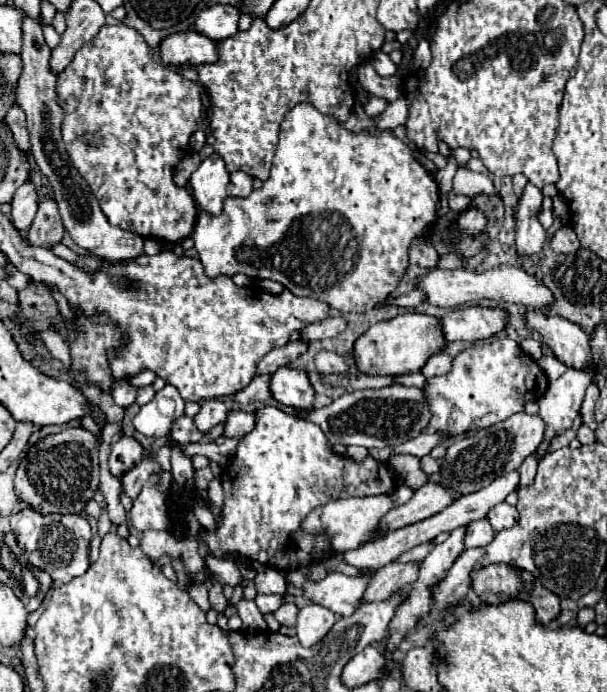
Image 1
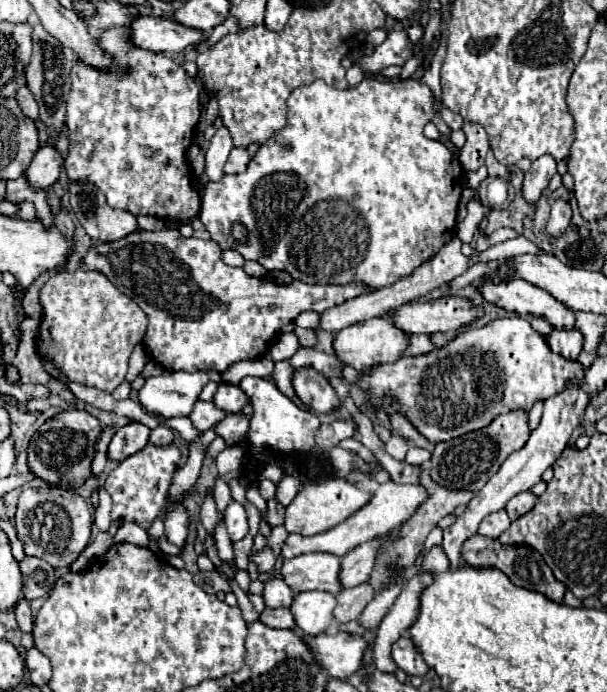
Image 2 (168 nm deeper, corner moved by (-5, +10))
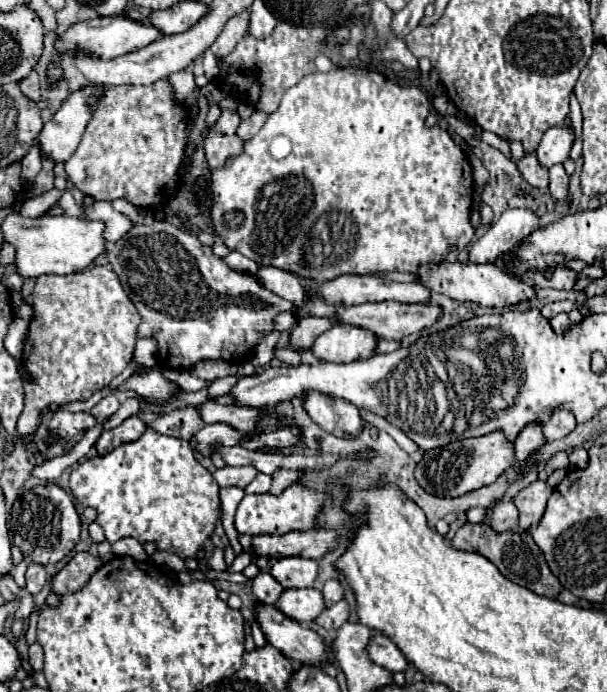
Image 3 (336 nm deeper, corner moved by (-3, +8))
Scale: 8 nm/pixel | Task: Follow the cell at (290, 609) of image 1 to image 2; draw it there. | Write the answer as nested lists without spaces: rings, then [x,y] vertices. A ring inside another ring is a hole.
[[[281,578],[271,580],[271,584],[265,584],[263,600],[269,608],[289,608],[293,598],[295,598],[295,592]]]

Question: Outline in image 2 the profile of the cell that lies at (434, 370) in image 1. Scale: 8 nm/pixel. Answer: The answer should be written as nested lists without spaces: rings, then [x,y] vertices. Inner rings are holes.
[[[411,334],[405,354],[407,356],[423,356],[423,354],[433,352],[435,348],[437,346],[431,342],[431,336],[427,336],[427,334]]]

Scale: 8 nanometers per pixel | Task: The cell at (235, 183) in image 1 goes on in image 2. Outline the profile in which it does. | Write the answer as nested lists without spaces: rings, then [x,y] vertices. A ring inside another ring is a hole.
[[[233,148],[229,154],[229,160],[225,164],[225,174],[241,174],[249,166],[249,154],[243,148]]]

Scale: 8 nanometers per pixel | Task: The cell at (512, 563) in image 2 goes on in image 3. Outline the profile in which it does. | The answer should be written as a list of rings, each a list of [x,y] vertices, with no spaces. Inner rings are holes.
[[[467,522],[467,524],[463,524],[457,530],[457,534],[453,536],[451,544],[457,550],[467,550],[467,552],[479,552],[479,554],[483,554],[485,558],[489,558],[501,570],[501,574],[505,574],[509,580],[513,580],[519,586],[525,586],[525,588],[533,590],[535,594],[541,594],[541,596],[547,596],[547,598],[557,598],[557,594],[561,590],[561,584],[551,574],[541,548],[533,542],[531,534],[527,534],[527,532],[513,532],[513,530],[495,532],[485,522],[481,522],[481,524]]]

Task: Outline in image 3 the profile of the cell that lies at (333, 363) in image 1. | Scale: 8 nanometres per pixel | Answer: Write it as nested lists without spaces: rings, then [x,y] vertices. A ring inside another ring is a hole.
[[[281,312],[273,318],[273,330],[277,332],[289,332],[293,326],[295,326],[297,318],[293,312]]]

